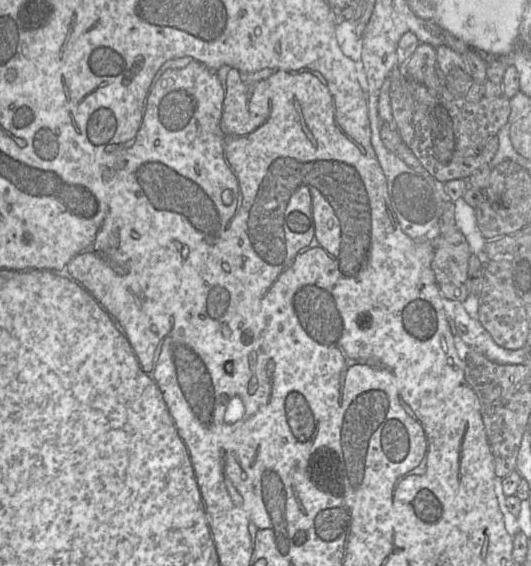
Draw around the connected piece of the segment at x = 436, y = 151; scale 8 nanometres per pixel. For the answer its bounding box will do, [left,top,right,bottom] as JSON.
[390,66,498,183]

